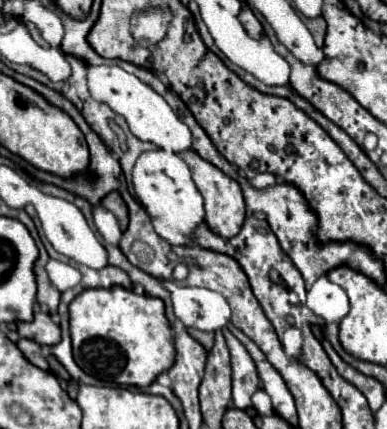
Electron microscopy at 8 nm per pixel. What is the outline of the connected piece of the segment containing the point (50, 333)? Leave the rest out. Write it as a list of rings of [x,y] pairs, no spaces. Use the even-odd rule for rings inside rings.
[[[35,311],[35,319],[31,323],[17,323],[19,335],[35,341],[37,345],[57,345],[61,341],[61,329],[51,321],[51,317],[43,311]]]

